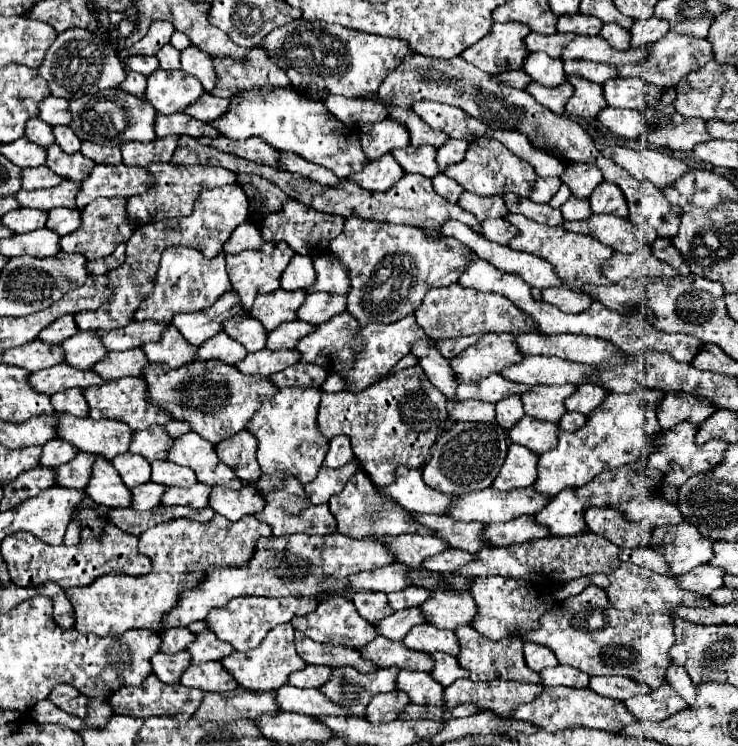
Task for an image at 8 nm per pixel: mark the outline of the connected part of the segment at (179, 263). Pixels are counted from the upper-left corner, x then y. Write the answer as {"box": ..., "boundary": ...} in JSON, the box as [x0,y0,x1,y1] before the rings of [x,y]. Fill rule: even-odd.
{"box":[135,247,231,323],"boundary":[[[171,247],[165,249],[155,289],[147,299],[141,301],[135,319],[137,321],[159,321],[159,323],[171,323],[173,315],[177,313],[193,313],[203,311],[211,307],[225,291],[231,289],[227,271],[225,271],[225,255],[219,253],[215,259],[205,259],[199,251],[187,249],[187,247]]]}

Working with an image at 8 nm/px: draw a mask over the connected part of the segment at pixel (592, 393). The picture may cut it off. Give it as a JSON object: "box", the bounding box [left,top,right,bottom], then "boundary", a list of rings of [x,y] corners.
{"box":[565,385,607,415],"boundary":[[[579,385],[571,397],[565,401],[567,411],[577,411],[589,415],[595,407],[599,407],[607,397],[607,391],[601,385]]]}

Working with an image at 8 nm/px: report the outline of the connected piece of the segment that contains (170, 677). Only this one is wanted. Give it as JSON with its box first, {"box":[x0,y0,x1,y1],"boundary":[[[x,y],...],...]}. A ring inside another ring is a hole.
{"box":[151,651,191,683],"boundary":[[[187,651],[175,653],[175,655],[165,655],[165,653],[157,653],[151,659],[153,663],[153,673],[163,681],[163,683],[179,683],[179,677],[183,675],[183,671],[191,665],[191,655]]]}

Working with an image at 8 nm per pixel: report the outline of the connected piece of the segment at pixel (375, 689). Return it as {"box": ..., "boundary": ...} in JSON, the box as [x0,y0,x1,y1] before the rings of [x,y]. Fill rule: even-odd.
{"box":[321,667,399,717],"boundary":[[[353,667],[333,669],[331,681],[321,687],[321,693],[327,695],[333,703],[349,711],[351,717],[363,717],[369,701],[377,693],[395,691],[395,677],[399,669],[377,669],[375,673],[359,673]]]}

